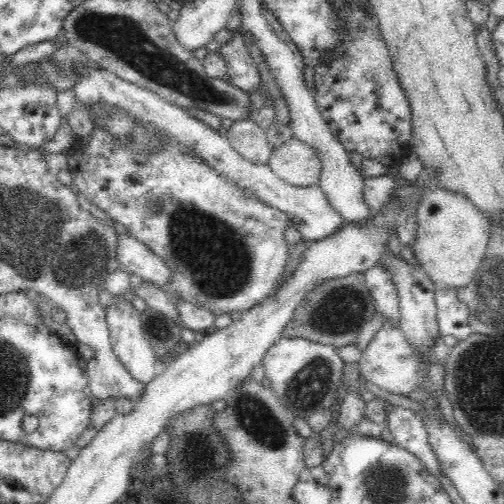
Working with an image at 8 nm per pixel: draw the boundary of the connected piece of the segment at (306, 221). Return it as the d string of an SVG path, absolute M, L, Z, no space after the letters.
M82 62L81 64L71 65L70 69L73 73L72 90L74 90L77 103L84 104L88 108L95 104L102 105L102 111L120 109L124 113L132 115L136 121L140 121L144 125L152 125L156 132L168 135L173 142L182 145L188 151L202 158L210 168L236 184L241 191L256 197L268 206L285 212L290 224L299 230L304 241L310 242L326 238L326 236L334 234L340 228L340 224L345 222L330 204L319 185L292 186L285 180L278 178L270 168L269 163L253 163L242 158L229 143L226 135L220 135L218 131L213 131L204 122L190 116L182 107L166 102L152 91L122 80L113 72L100 68L90 68Z

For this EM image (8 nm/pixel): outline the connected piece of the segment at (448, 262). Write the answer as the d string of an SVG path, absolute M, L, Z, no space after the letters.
M434 188L425 192L415 212L417 235L413 252L434 285L456 290L467 286L483 261L491 226L488 217L461 192Z

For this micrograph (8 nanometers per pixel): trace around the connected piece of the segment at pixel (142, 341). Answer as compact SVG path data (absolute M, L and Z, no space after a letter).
M122 300L106 310L106 323L118 361L138 382L150 382L160 368L141 328L141 315L132 308L131 302Z

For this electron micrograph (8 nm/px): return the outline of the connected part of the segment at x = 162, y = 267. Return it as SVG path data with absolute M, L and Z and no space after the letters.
M128 233L118 235L116 251L121 269L133 273L154 285L165 288L170 284L172 271L164 259L156 256L143 242L136 240Z

